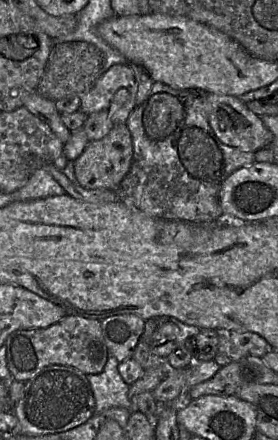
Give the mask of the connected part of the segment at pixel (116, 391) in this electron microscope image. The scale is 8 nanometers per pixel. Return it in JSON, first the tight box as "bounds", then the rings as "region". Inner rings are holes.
{"bounds":[87,354,131,416],"region":[[[108,354],[103,371],[87,375],[95,399],[95,414],[103,416],[110,408],[125,408],[131,414],[131,399],[128,397],[130,385],[118,371],[119,361]]]}

